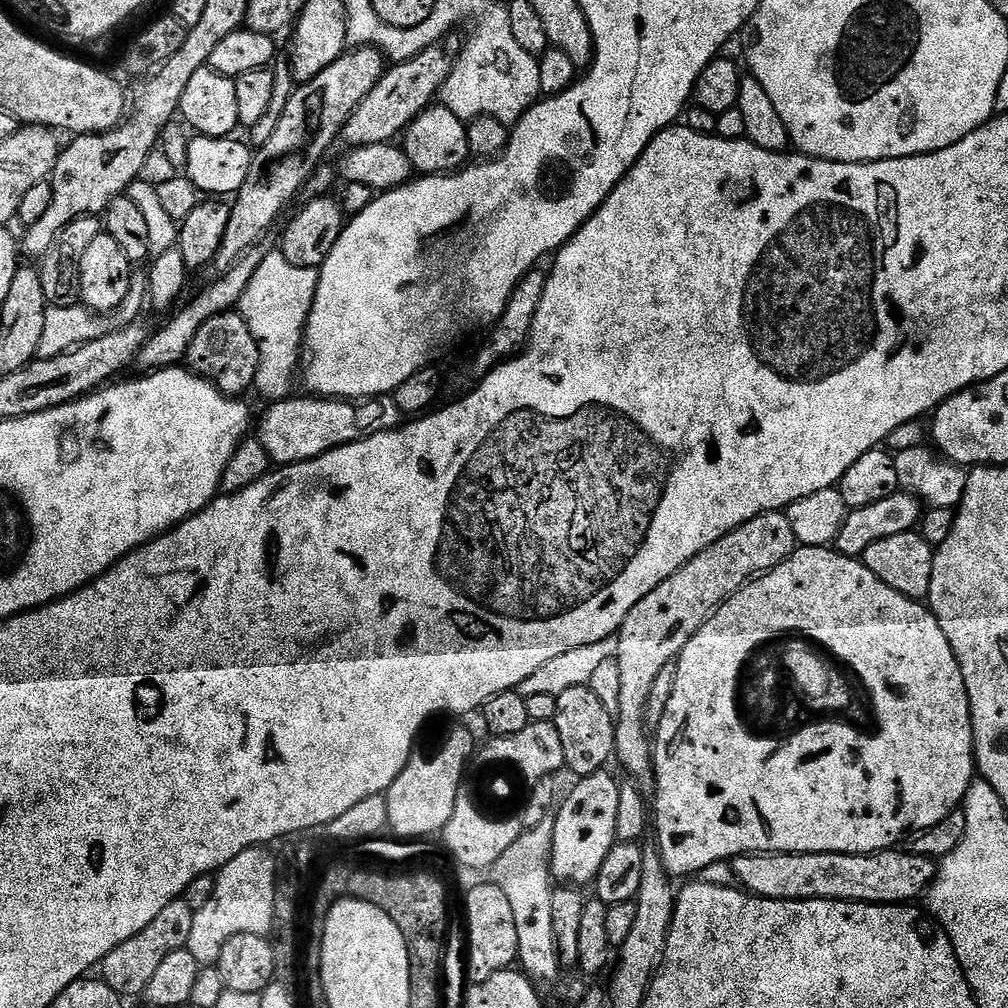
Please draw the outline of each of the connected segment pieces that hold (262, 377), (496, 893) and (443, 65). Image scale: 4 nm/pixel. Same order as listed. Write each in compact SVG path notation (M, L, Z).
M272 250L265 255L258 270L254 270L254 278L250 278L250 286L246 286L242 294L238 311L246 326L250 326L250 334L254 334L260 355L254 388L264 396L272 396L268 398L287 397L292 375L295 372L297 375L301 367L302 337L316 297L319 277L319 268L299 268L288 264L279 250Z
M495 882L476 884L464 900L468 915L468 976L472 984L486 982L494 974L511 969L518 960L518 929L514 927L514 909Z
M433 46L414 54L414 58L393 63L385 71L384 76L378 82L378 86L374 86L374 90L370 90L370 94L366 94L366 98L362 98L362 102L358 102L358 110L354 110L354 114L350 114L346 126L340 131L340 140L343 143L348 143L349 149L395 141L407 129L408 125L422 115L439 97L440 87L452 73L453 63L453 53L448 53L444 46Z

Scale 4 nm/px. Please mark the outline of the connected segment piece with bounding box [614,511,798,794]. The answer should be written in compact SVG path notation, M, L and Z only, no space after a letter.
M783 511L779 512L763 512L758 518L754 518L750 522L746 522L740 528L735 528L730 534L726 534L718 542L711 544L706 550L702 550L694 558L690 558L684 563L680 569L674 574L670 574L670 578L666 578L666 582L662 582L654 590L650 590L650 594L646 594L646 598L642 598L642 602L638 602L638 606L634 606L634 610L630 610L630 614L626 618L626 622L620 627L618 633L618 650L615 654L615 659L618 664L619 673L621 674L621 689L619 691L618 706L614 713L614 719L616 721L616 751L614 753L615 759L620 759L620 764L629 772L631 779L635 781L641 792L645 794L652 794L656 791L656 769L654 767L654 740L650 735L650 729L646 722L646 702L650 702L650 689L654 686L654 682L658 678L658 674L662 671L662 666L666 666L666 662L676 660L679 657L680 652L686 646L686 642L690 642L690 638L694 638L694 634L697 630L705 624L708 617L720 607L724 601L729 600L731 596L736 593L740 588L743 588L749 580L769 572L771 568L776 568L786 557L792 555L796 551L798 545L794 538L794 530L790 530L790 522L787 515Z

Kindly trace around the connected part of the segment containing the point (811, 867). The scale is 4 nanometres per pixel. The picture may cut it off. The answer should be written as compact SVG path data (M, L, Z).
M911 850L900 851L871 852L865 856L837 852L748 852L731 861L732 875L745 891L771 900L858 900L862 904L907 905L927 893L936 879L938 864L931 856L918 856Z

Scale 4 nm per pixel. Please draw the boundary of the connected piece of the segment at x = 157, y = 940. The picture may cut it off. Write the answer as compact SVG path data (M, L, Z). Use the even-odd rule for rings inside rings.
M183 898L171 900L166 906L166 910L162 910L162 914L158 914L158 918L154 918L154 922L150 922L150 926L146 926L146 930L134 934L134 938L119 944L102 961L104 983L112 987L122 998L139 997L146 990L151 976L158 970L158 965L166 959L166 954L174 954L174 950L187 945L190 930L194 927L195 917L195 911Z

